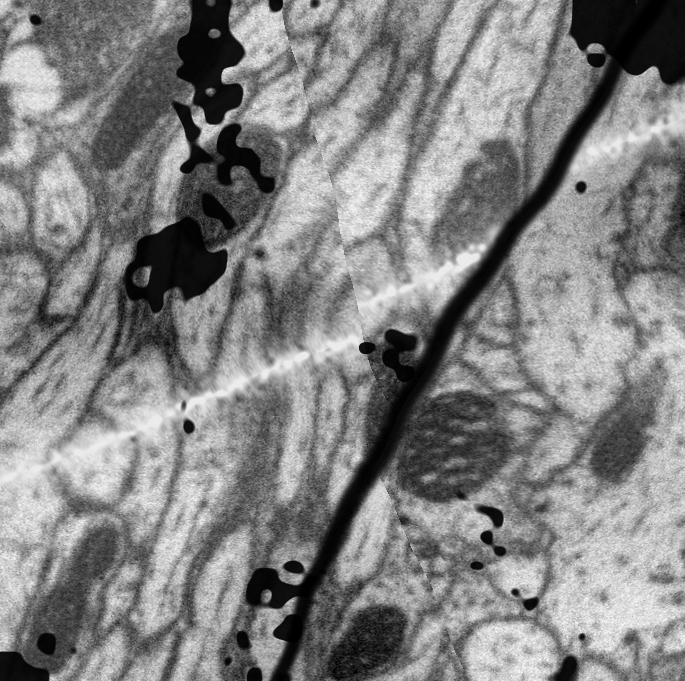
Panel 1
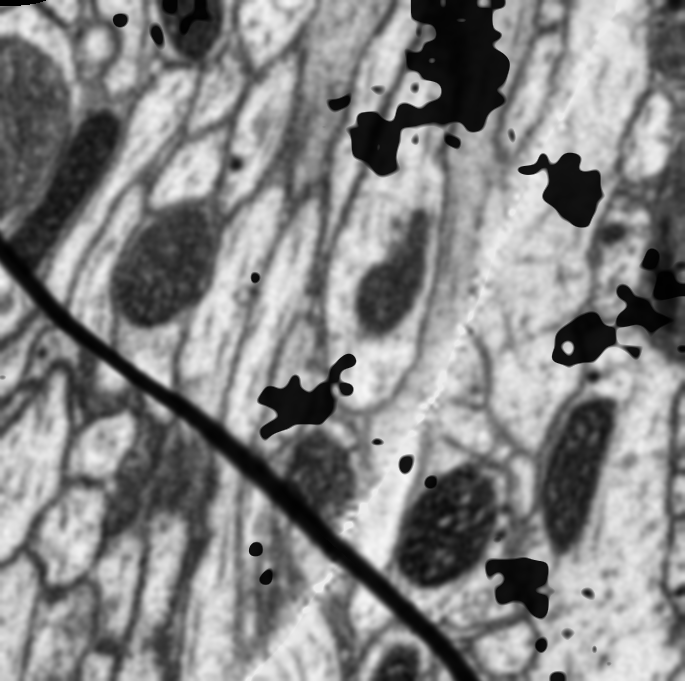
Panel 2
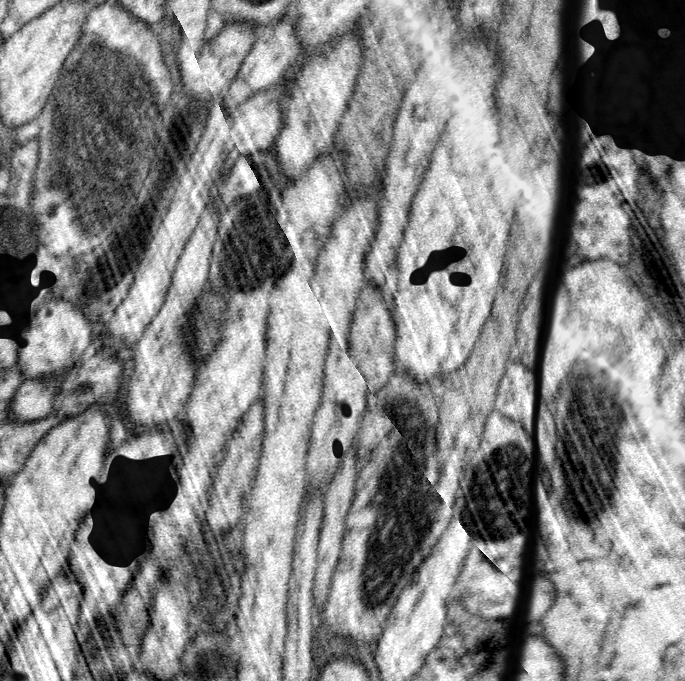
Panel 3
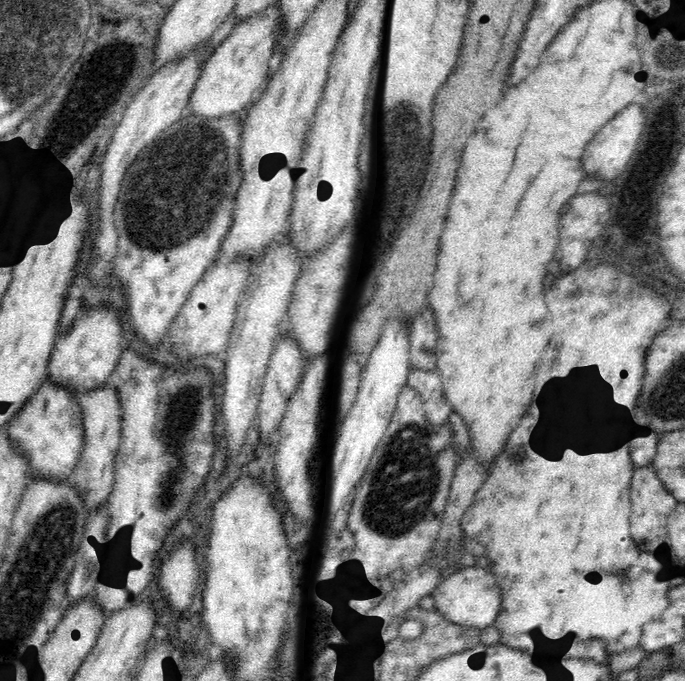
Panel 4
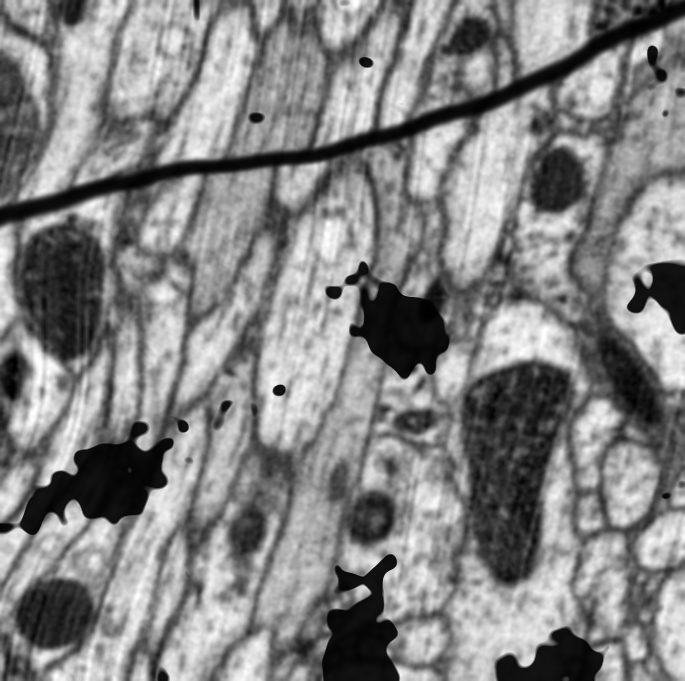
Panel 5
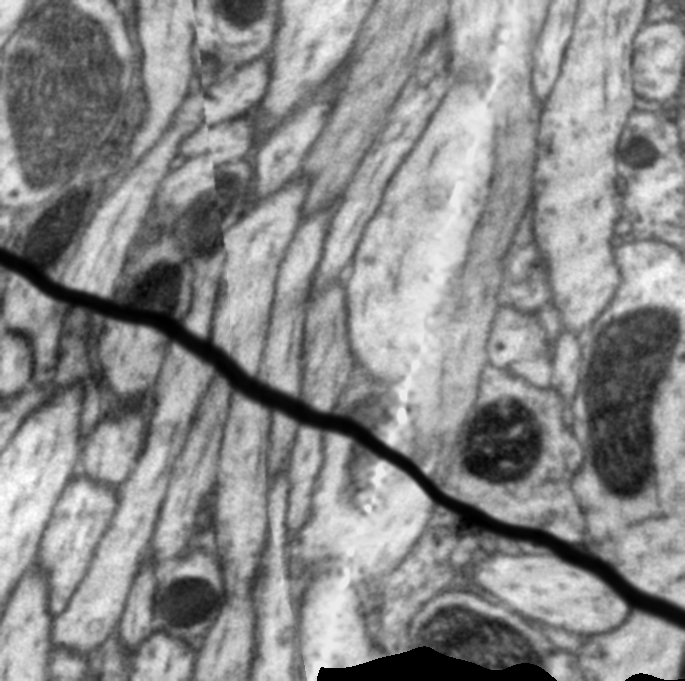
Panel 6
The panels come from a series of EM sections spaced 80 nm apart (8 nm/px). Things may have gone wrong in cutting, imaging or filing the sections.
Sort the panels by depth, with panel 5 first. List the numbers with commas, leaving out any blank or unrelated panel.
5, 6, 3, 2, 1, 4

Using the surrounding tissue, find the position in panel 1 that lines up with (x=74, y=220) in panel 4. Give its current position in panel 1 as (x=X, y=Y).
(x=144, y=209)

